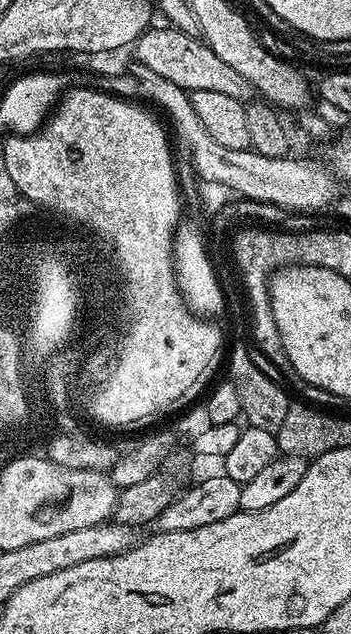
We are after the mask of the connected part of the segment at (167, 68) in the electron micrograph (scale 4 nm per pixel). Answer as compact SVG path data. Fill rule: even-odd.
M161 24L162 26L158 27L157 30L155 28L149 28L144 31L143 34L140 35L139 38L136 39L134 43L134 58L139 65L145 66L146 68L150 68L150 72L158 72L158 76L163 76L165 80L171 80L173 84L178 84L178 88L182 88L186 91L193 90L209 90L210 92L222 92L226 96L230 96L233 100L238 100L239 102L243 102L245 104L253 101L254 91L252 89L252 85L250 84L250 80L246 80L246 76L241 76L239 72L236 71L235 68L230 68L230 64L226 64L220 59L218 56L214 56L214 52L209 48L207 44L204 43L195 33L187 34L184 31L173 29L172 26L168 24Z

